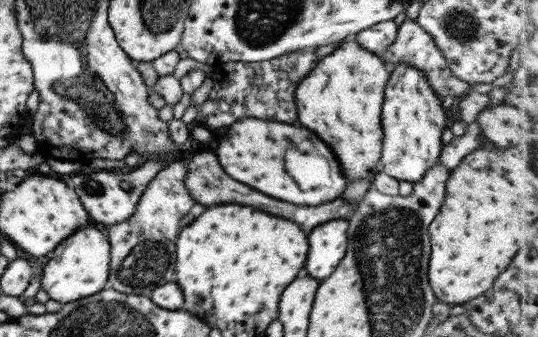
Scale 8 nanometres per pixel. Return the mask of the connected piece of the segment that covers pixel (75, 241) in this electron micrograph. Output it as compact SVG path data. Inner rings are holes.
M85 226L63 240L43 260L40 287L60 305L92 296L103 288L109 274L109 241L99 230Z

